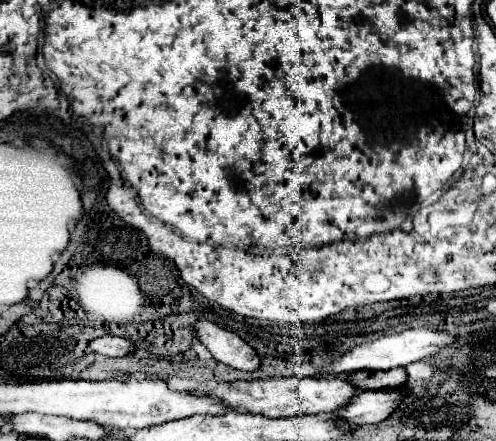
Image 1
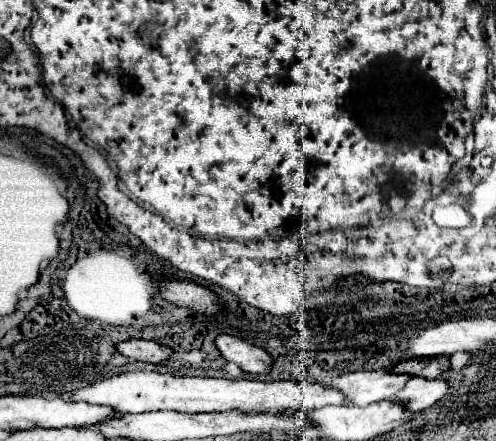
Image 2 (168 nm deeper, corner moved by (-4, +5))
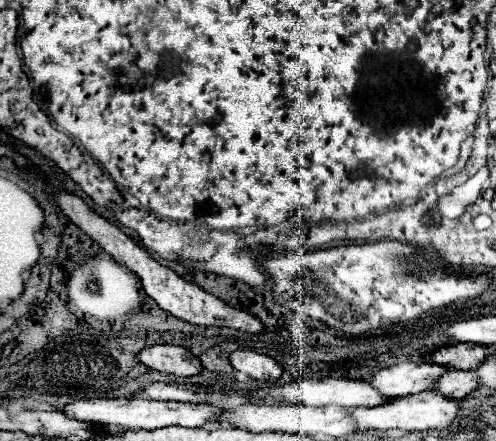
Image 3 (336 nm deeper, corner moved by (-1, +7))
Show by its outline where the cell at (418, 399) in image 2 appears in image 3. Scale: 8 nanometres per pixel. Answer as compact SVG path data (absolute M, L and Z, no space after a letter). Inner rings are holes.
M450 370L430 390L446 392L446 396L454 396L456 400L460 400L466 394L470 394L476 388L476 384L478 384L478 378L476 378L476 374L472 370L468 370L468 372L464 372L464 370Z

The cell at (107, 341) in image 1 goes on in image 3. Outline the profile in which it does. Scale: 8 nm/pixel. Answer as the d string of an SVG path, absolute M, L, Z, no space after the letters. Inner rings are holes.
M154 344L150 348L146 346L138 352L138 360L152 370L176 374L182 378L194 376L202 368L202 364L196 356L192 356L186 348L172 346L172 344Z

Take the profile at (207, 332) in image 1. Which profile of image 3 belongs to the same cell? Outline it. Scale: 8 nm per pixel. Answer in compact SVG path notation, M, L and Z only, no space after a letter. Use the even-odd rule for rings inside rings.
M236 350L230 354L230 364L248 374L258 382L276 382L282 374L280 364L276 364L270 356L258 354L254 350Z

